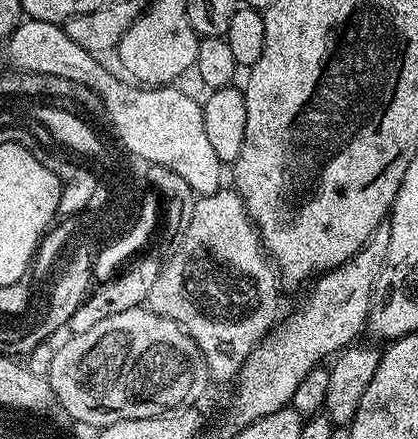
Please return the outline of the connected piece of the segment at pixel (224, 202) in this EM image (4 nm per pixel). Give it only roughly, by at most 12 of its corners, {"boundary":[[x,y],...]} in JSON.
{"boundary":[[237,191],[199,195],[152,285],[211,381],[279,319],[278,270]]}

